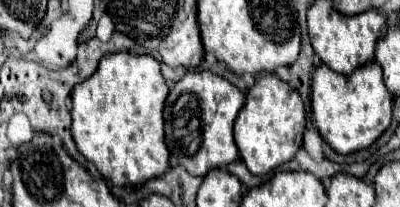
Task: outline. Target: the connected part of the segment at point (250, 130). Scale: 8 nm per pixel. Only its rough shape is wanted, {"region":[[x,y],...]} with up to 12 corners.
{"region":[[275,76],[247,92],[233,130],[257,176],[303,144],[303,100]]}

